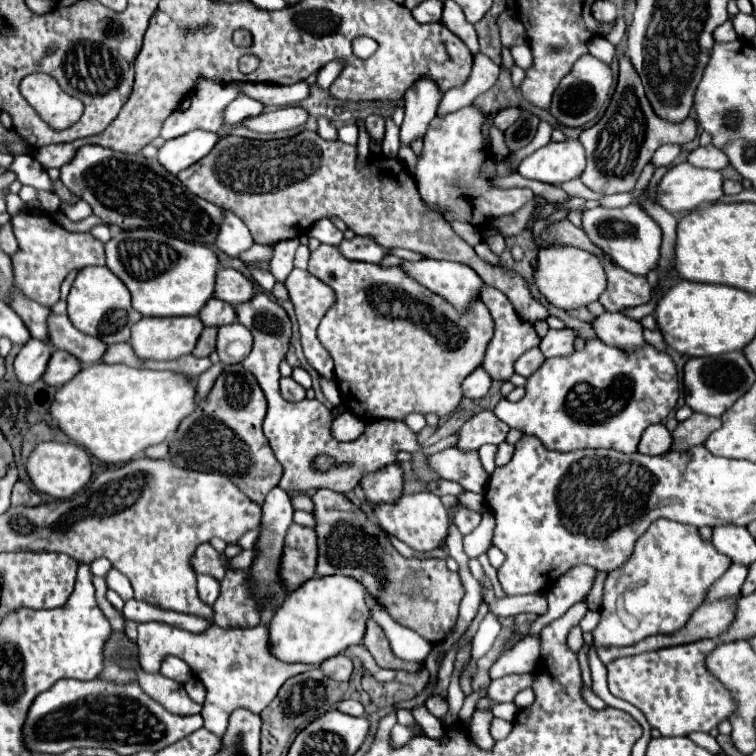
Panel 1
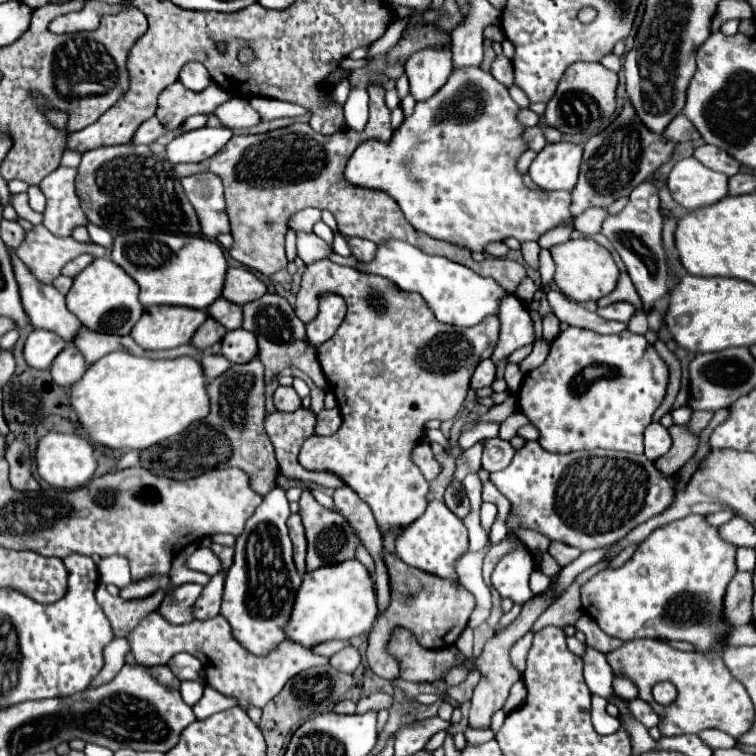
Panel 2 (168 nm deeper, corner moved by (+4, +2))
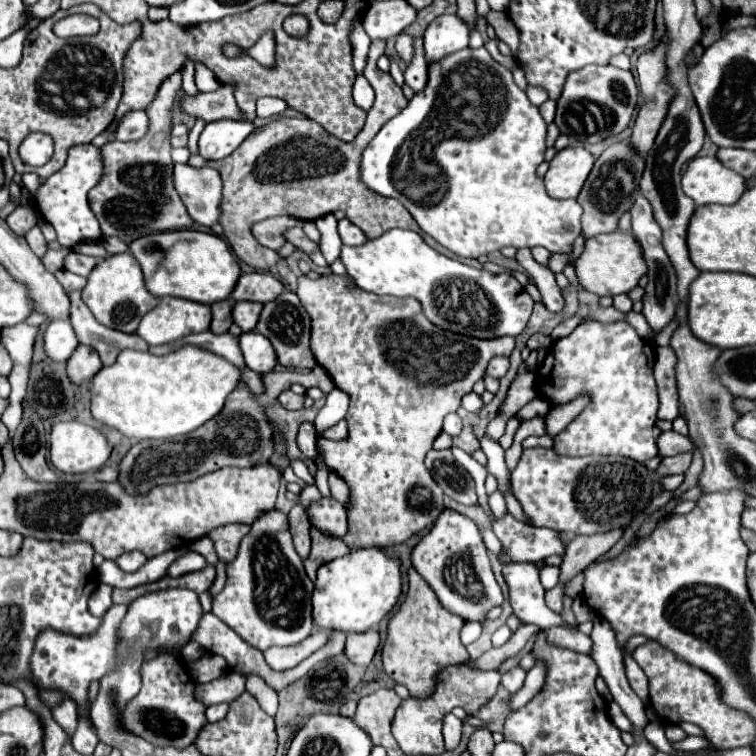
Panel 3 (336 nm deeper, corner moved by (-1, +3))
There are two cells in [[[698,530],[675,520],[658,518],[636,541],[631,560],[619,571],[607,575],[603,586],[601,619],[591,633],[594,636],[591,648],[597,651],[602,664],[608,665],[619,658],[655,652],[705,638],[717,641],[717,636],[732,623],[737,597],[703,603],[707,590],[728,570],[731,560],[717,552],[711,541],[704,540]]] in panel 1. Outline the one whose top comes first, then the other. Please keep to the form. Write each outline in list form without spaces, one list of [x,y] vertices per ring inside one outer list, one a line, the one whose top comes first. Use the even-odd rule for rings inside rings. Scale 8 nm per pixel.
[[[658,518],[650,524],[648,530],[636,541],[631,560],[623,568],[619,568],[619,571],[610,572],[605,579],[601,619],[591,633],[594,636],[591,645],[593,651],[632,646],[648,636],[670,634],[684,627],[695,608],[703,604],[707,590],[731,565],[731,560],[717,552],[711,541],[704,540],[698,530],[699,528],[668,518]]]
[[[737,597],[729,600],[703,603],[700,607],[695,608],[695,612],[690,615],[689,620],[683,628],[675,630],[670,634],[655,634],[654,636],[648,636],[648,638],[644,638],[641,642],[637,642],[628,647],[601,648],[600,651],[597,651],[597,656],[599,660],[602,661],[602,664],[608,665],[619,658],[655,652],[661,648],[689,644],[690,642],[696,642],[697,640],[703,640],[705,638],[711,638],[711,640],[717,641],[717,636],[732,623],[733,613],[735,613],[735,600],[737,600]]]

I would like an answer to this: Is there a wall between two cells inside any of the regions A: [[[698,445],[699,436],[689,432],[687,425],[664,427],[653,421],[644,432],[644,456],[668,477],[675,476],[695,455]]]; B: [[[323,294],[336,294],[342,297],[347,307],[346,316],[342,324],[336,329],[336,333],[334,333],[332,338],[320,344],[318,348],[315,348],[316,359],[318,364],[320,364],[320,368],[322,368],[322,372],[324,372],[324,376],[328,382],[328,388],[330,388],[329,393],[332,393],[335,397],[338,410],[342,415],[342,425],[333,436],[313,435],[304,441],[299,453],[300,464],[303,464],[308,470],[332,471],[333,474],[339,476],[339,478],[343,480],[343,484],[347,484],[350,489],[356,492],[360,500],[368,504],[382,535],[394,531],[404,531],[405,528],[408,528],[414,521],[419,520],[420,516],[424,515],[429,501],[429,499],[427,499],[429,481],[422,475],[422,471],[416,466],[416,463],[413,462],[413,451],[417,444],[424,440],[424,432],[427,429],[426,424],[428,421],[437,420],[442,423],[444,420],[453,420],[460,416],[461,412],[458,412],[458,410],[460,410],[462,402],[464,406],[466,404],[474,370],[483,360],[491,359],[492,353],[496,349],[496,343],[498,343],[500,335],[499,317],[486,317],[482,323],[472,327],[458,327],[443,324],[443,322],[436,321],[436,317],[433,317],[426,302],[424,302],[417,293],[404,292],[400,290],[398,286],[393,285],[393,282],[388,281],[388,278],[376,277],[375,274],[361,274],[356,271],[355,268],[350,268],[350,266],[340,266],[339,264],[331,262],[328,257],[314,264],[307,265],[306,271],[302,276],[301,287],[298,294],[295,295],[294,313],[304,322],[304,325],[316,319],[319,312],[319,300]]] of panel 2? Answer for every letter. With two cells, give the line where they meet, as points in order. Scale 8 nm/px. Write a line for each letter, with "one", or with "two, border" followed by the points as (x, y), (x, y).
A: two, border (667, 427), (667, 432), (671, 438), (671, 446), (653, 462)
B: one

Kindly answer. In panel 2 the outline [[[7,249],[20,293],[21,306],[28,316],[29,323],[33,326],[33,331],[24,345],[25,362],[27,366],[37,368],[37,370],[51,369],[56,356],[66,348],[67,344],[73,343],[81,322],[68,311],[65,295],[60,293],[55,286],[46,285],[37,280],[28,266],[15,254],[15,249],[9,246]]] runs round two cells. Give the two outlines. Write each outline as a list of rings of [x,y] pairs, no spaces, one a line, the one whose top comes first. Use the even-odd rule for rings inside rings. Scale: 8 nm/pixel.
[[[9,246],[7,249],[20,293],[21,306],[23,306],[24,313],[28,316],[29,323],[33,326],[33,329],[54,331],[67,344],[73,343],[77,331],[81,327],[81,322],[72,312],[68,311],[65,295],[60,293],[55,286],[46,285],[40,282],[40,280],[37,280],[28,266],[15,254],[15,249]]]
[[[33,329],[29,334],[23,355],[27,366],[37,370],[51,369],[52,363],[67,343],[51,330]]]

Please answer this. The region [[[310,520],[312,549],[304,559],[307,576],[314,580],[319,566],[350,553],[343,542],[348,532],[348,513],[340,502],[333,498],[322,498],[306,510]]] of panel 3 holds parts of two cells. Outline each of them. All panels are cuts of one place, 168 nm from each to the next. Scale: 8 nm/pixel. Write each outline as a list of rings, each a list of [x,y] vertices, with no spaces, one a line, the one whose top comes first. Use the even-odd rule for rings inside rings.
[[[322,498],[306,510],[310,524],[319,528],[326,536],[343,538],[348,532],[348,513],[340,502],[333,498]]]
[[[310,524],[310,536],[312,549],[309,557],[304,559],[304,569],[307,576],[314,580],[319,566],[344,557],[350,553],[350,548],[342,538],[326,536],[319,528],[314,528],[313,524]]]

